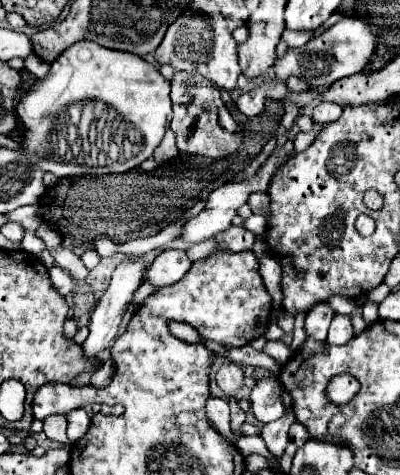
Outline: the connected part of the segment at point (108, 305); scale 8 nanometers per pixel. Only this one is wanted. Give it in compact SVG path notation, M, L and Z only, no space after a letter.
M123 261L123 263L115 269L109 289L107 289L107 291L103 293L103 297L99 297L97 303L93 305L91 323L89 323L89 337L87 337L85 343L83 343L83 353L85 353L85 357L97 359L97 357L105 355L105 349L109 349L111 341L115 339L117 327L119 327L119 323L121 323L121 319L123 319L127 307L131 305L131 295L133 295L133 291L141 285L143 279L145 279L145 271L143 271L143 265L141 265L141 263Z

